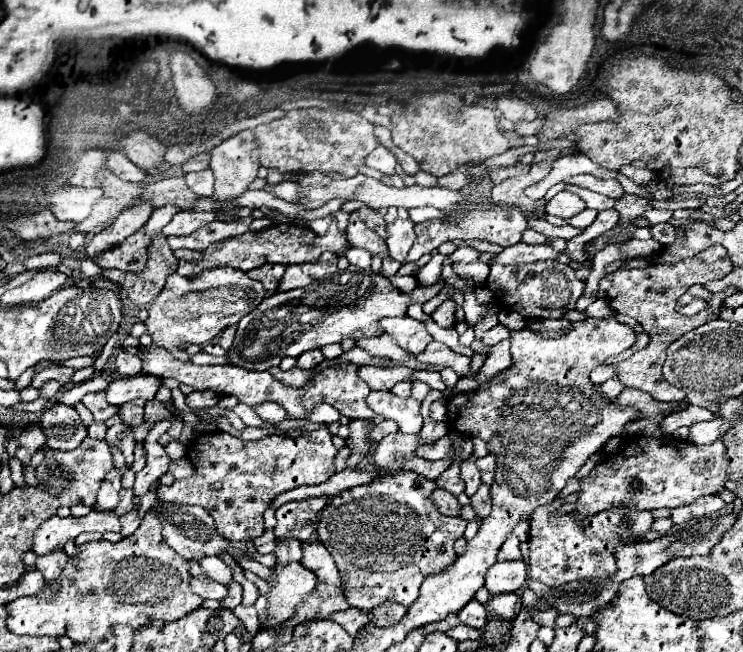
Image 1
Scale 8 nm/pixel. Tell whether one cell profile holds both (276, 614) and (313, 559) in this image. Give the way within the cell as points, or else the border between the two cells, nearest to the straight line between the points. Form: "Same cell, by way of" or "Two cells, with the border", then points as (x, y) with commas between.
Two cells, with the border (290, 620), (297, 607), (309, 598), (317, 584), (316, 575), (311, 570), (304, 568), (300, 562)

